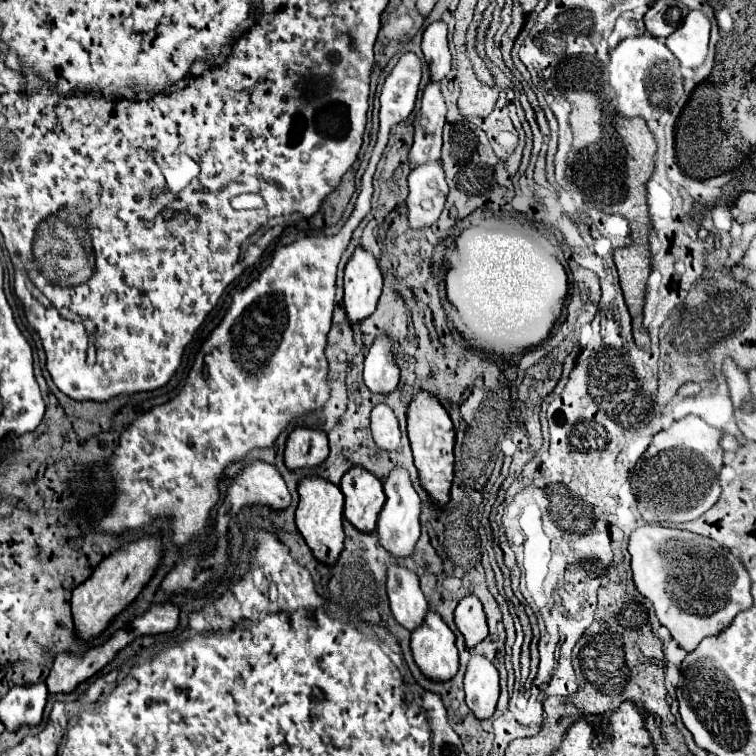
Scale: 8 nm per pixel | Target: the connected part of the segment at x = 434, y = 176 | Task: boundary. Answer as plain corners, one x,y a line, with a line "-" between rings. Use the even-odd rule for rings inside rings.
440,161
420,165
408,175
408,225
412,229
426,229
434,225
444,209
448,185

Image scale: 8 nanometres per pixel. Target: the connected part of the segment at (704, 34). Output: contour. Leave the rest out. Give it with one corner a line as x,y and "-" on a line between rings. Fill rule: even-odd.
690,11
684,23
666,39
668,49
684,67
696,69
704,63
708,53
710,21
702,11

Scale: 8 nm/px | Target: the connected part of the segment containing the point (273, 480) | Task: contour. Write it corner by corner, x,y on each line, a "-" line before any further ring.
252,461
232,481
226,503
234,513
240,513
244,507
252,505
264,505
272,511
284,511
292,503
292,497
274,465

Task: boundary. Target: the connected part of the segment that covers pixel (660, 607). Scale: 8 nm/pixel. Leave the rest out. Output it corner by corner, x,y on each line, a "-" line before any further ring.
650,523
630,535
628,553
638,593
654,605
658,621
684,651
696,649
704,637
726,629
736,613
752,605
748,571
738,557
714,539

